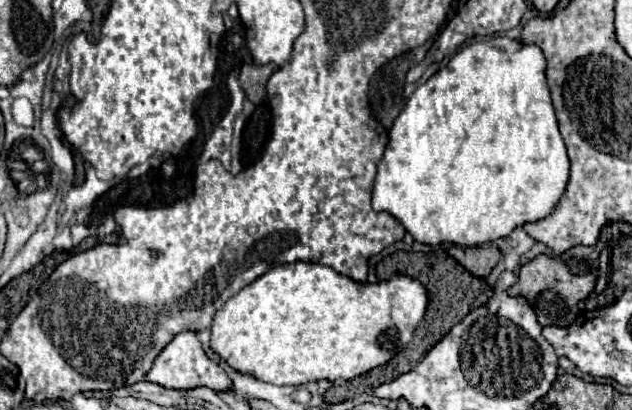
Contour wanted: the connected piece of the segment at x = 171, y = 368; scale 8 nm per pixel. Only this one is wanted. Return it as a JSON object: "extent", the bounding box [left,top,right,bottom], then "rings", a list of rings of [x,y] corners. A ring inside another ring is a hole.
{"extent":[147,332,233,392],"rings":[[[181,332],[165,346],[165,350],[157,356],[151,372],[147,374],[147,380],[161,384],[165,388],[177,388],[177,390],[191,390],[197,386],[207,386],[215,392],[233,390],[233,382],[227,376],[227,372],[223,368],[217,368],[217,364],[203,352],[203,346],[193,332]]]}

